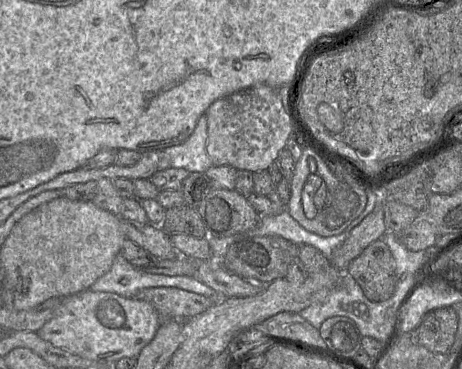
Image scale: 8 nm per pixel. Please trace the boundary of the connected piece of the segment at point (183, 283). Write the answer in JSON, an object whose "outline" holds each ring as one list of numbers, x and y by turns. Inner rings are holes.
{"outline":[[121,252,115,257,110,270,95,281,89,289,132,297,140,290,151,287,176,287,206,297,218,294,215,290,193,277,147,273,129,263]]}

